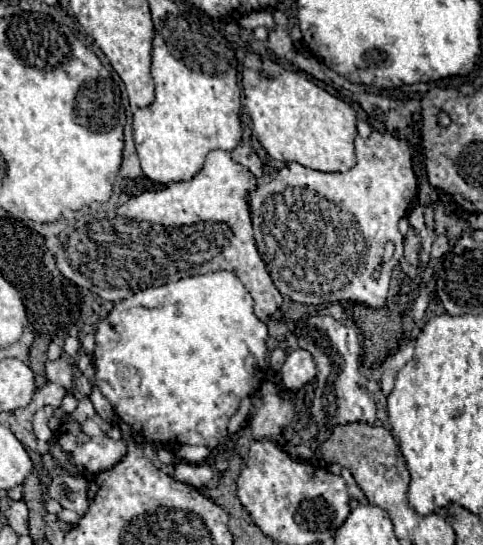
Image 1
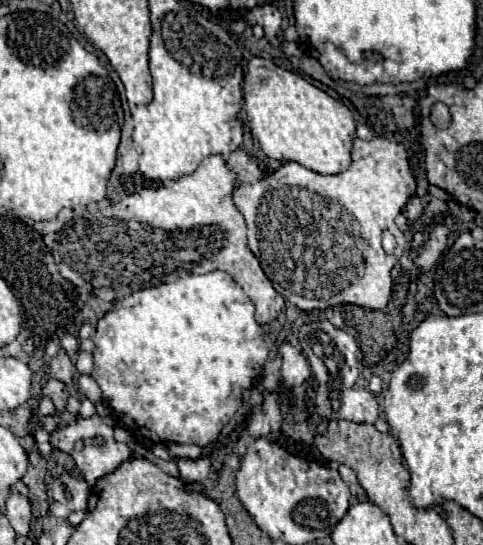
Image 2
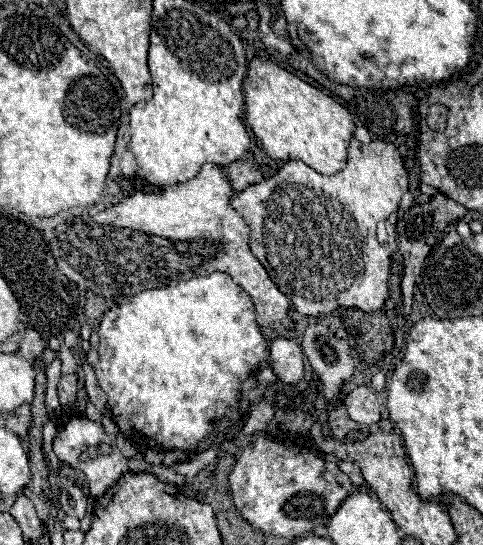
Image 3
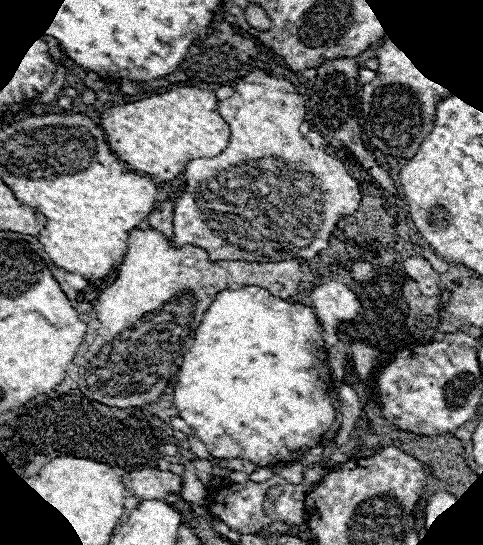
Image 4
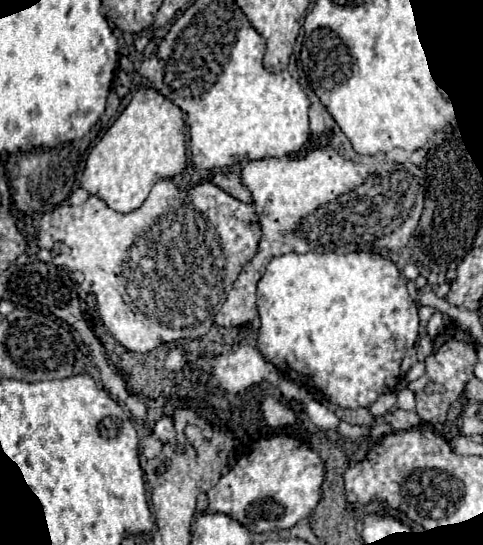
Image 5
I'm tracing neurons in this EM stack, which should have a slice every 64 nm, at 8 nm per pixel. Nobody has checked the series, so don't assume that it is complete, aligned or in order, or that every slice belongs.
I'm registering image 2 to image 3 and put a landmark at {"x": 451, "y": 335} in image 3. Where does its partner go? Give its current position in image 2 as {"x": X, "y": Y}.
{"x": 453, "y": 333}

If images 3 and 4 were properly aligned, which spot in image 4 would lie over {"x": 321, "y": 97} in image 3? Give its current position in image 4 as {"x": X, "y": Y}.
{"x": 170, "y": 94}

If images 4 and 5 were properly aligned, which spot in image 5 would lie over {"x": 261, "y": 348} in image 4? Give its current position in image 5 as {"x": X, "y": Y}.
{"x": 308, "y": 317}

